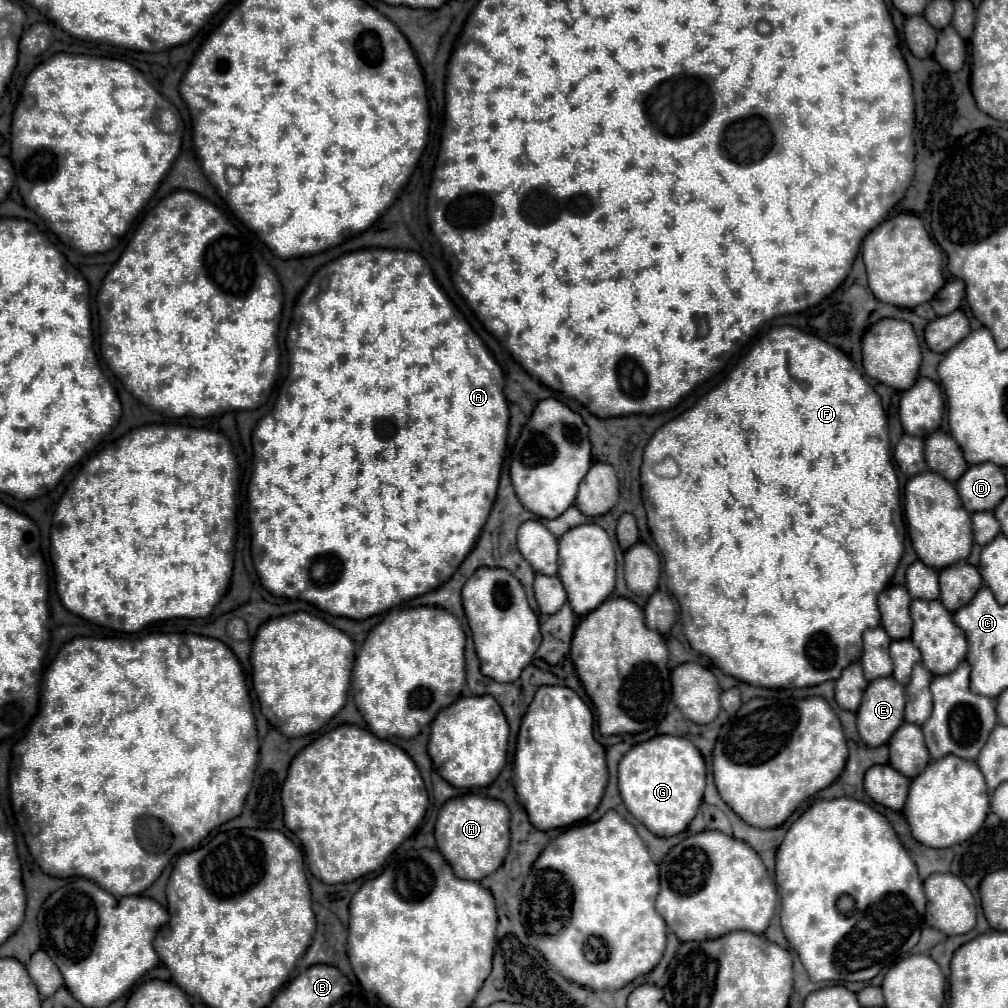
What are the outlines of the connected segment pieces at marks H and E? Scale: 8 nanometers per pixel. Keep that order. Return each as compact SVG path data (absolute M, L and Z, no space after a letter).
M476 794L458 796L448 800L438 812L434 828L436 846L442 852L442 856L452 864L456 876L466 880L482 880L496 872L504 862L510 844L508 822L510 816L504 802Z
M892 676L870 682L858 710L858 734L862 742L870 748L886 744L904 722L904 704L904 686L896 684Z

